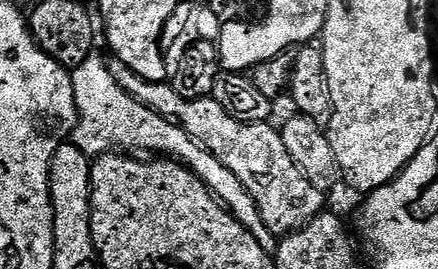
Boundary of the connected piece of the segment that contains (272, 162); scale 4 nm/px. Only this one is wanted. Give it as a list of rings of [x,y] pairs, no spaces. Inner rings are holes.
[[[124,66],[118,67],[116,74],[117,81],[136,100],[187,130],[193,140],[219,158],[219,162],[223,162],[223,166],[227,166],[227,170],[231,170],[243,182],[274,237],[284,238],[326,211],[325,196],[321,193],[324,191],[293,161],[285,139],[276,127],[272,128],[272,123],[248,124],[237,120],[224,103],[220,99],[213,100],[212,95],[186,96],[180,87],[173,85],[172,88],[164,79],[137,76]]]

